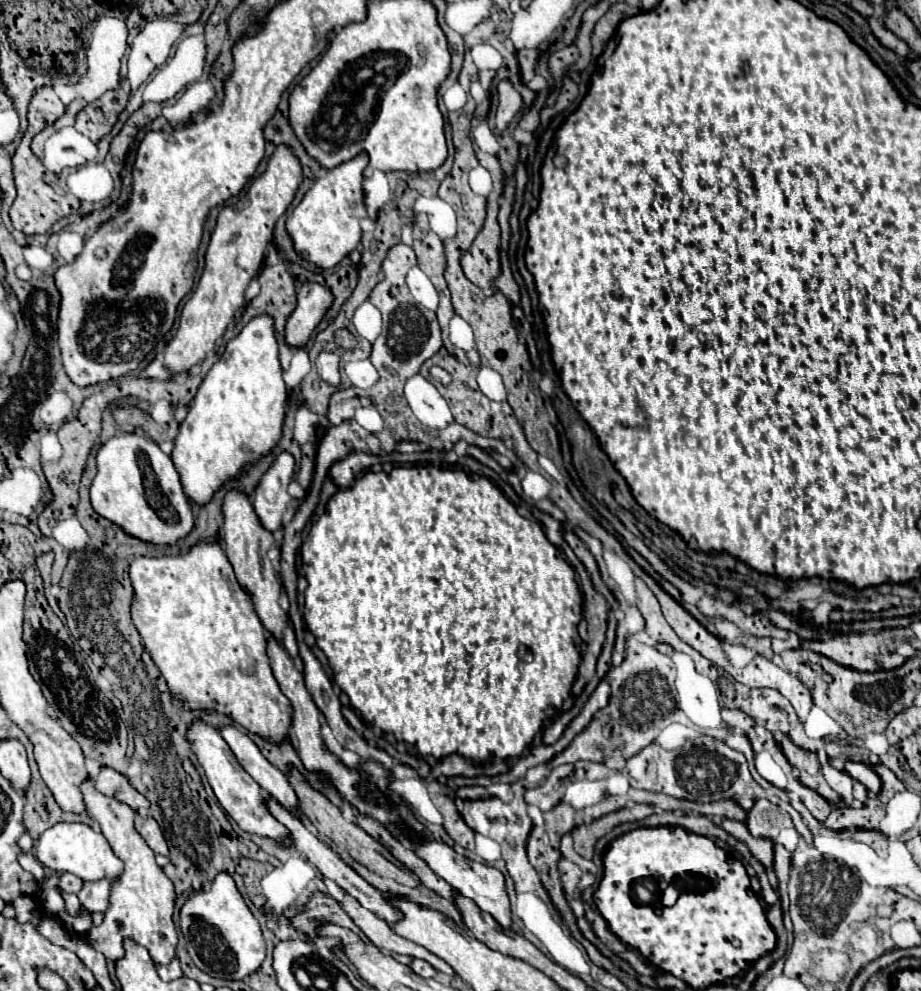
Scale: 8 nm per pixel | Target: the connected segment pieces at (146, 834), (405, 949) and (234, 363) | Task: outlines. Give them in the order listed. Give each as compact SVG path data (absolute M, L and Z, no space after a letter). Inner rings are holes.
M139 815L135 817L135 829L137 833L145 839L145 843L153 849L153 853L159 853L159 855L169 855L169 849L167 849L167 841L161 833L161 827L157 825L157 821L153 817L147 817L147 819L141 819Z
M345 893L339 905L353 919L353 923L367 935L367 939L373 945L377 945L381 949L387 949L391 953L403 953L403 955L411 955L411 957L417 957L417 959L425 959L437 971L443 971L447 975L455 975L455 971L443 959L439 959L437 955L429 953L425 947L421 947L421 945L417 945L413 941L407 941L407 939L399 937L383 919L379 919L375 913L367 911L365 907L361 907L359 901L353 899L351 895Z
M257 315L227 343L221 359L201 381L197 395L191 401L189 415L181 423L181 431L175 439L171 459L191 501L199 505L207 503L245 463L257 461L277 445L287 399L289 393L279 363L273 317Z

